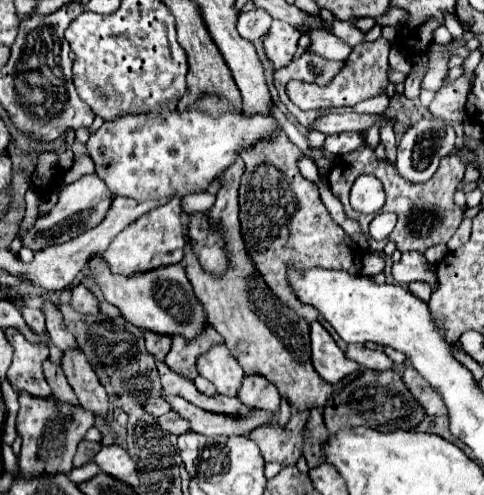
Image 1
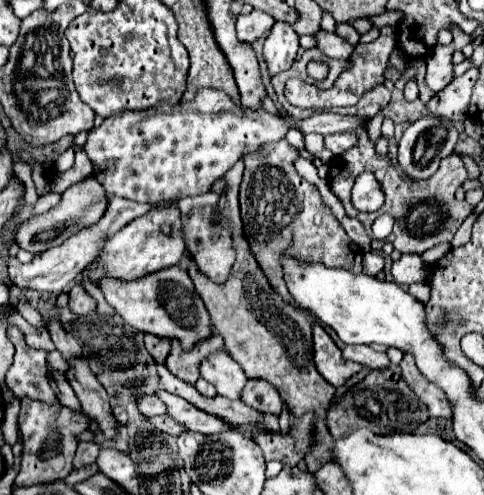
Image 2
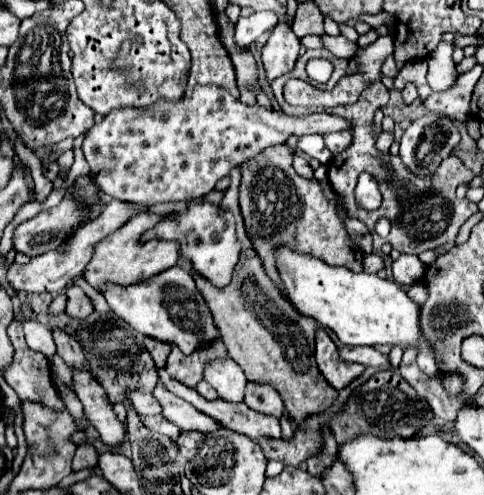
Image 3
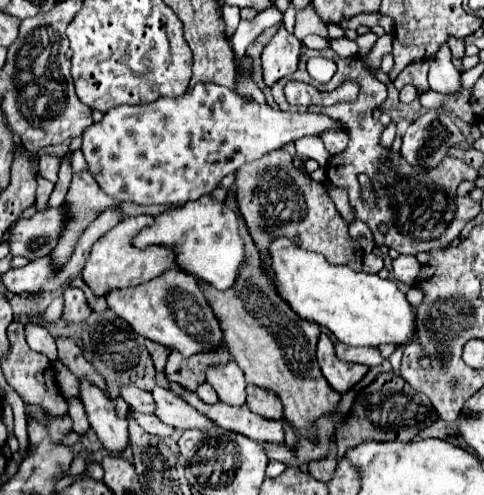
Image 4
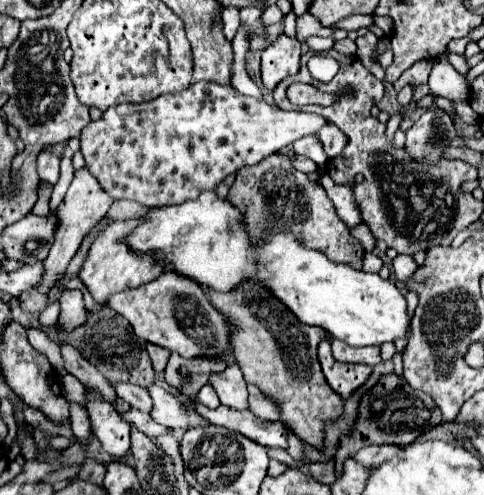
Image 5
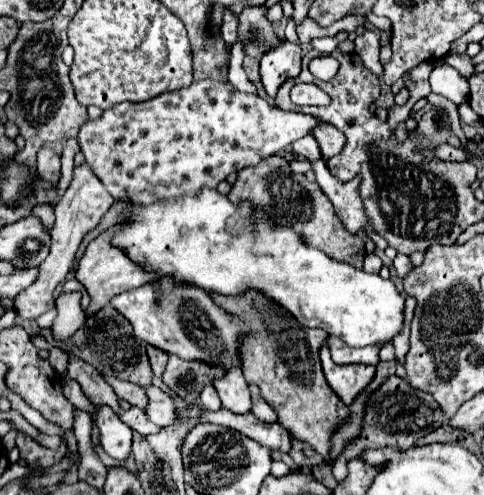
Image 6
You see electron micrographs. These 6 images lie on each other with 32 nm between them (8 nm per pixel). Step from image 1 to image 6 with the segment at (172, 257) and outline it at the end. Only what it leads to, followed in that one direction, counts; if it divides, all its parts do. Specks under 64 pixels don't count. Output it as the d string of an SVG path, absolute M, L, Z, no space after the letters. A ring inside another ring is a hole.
M112 226L106 232L102 232L96 240L92 240L80 260L80 264L76 266L74 278L86 288L88 296L90 296L90 306L86 308L86 316L92 316L96 312L100 312L102 308L106 308L110 304L110 300L122 292L140 288L146 282L152 282L154 276L150 272L144 272L142 268L138 268L136 264L132 264L132 260L128 260L124 256L124 252L120 252L118 248L110 246L110 236L112 232L116 232L122 226Z

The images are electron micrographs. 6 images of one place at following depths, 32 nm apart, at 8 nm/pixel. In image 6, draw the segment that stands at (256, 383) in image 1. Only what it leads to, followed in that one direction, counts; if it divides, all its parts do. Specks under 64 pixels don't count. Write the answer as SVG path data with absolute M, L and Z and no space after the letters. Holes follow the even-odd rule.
M250 384L250 392L252 392L252 402L254 402L252 414L254 414L256 418L260 418L262 422L266 422L266 424L276 422L276 412L274 412L274 408L260 396L260 390L258 390L256 384Z

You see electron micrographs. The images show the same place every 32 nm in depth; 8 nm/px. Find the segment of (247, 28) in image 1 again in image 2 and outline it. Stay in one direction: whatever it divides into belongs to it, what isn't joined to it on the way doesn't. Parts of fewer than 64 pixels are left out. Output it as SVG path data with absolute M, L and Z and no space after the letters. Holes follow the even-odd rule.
M258 10L250 12L248 16L238 16L238 20L236 20L236 36L238 36L238 42L252 44L262 34L266 34L274 26L274 22L276 20L272 18L272 14L258 12Z

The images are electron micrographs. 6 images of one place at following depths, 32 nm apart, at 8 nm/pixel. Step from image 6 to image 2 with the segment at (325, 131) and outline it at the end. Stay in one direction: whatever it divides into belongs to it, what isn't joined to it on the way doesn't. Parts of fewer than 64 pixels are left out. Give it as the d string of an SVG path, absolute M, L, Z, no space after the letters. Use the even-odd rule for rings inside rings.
M354 132L330 134L330 136L324 136L324 144L332 154L342 154L348 148L352 148L352 144L356 144L356 134Z

